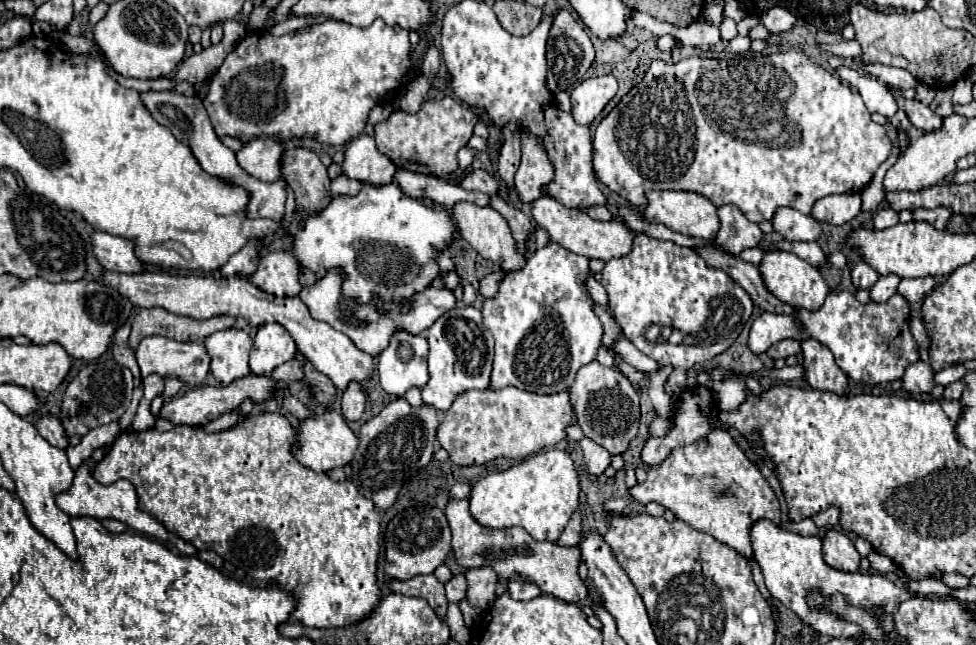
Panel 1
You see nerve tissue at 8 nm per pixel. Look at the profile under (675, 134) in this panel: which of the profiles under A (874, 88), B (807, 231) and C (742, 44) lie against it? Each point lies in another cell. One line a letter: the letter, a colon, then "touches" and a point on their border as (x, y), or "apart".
A: touches (854, 89)
B: touches (791, 208)
C: touches (737, 54)

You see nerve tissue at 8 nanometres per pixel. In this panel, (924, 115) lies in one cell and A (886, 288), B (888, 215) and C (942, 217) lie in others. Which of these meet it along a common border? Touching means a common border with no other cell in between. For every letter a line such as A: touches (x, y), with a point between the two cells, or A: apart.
A: apart
B: apart
C: apart

